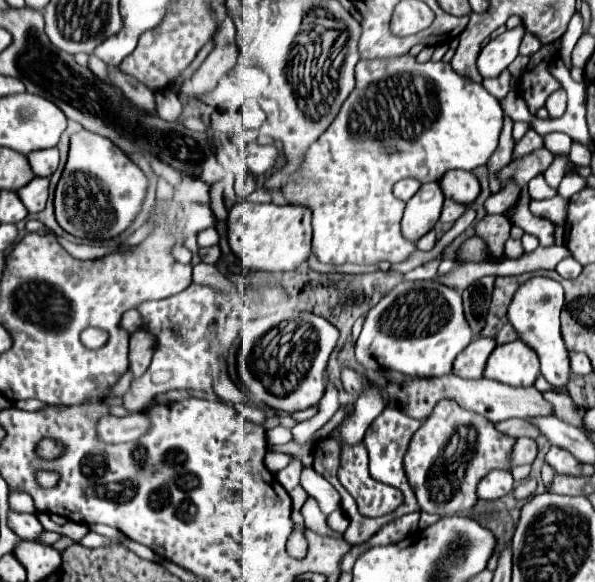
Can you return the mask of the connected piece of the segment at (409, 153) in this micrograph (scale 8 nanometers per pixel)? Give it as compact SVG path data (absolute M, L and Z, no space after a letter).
M411 54L395 56L391 60L359 60L359 64L355 66L355 80L357 80L355 90L349 94L341 112L337 114L333 124L327 128L327 132L309 148L307 160L305 160L301 172L297 172L297 176L293 176L293 180L283 188L283 196L293 204L299 204L299 206L305 206L311 210L311 214L313 214L313 254L321 262L325 262L325 264L379 264L383 260L403 262L415 250L415 244L411 244L409 240L405 240L401 236L399 222L401 222L406 204L393 196L393 192L391 192L393 184L399 182L401 178L417 178L419 182L435 182L445 172L455 170L455 168L475 170L477 166L485 166L497 148L497 140L499 140L501 126L503 126L503 110L501 110L499 100L495 96L491 96L483 88L483 84L473 84L473 80L465 80L461 74L453 72L451 64L445 64L445 62L419 64Z

